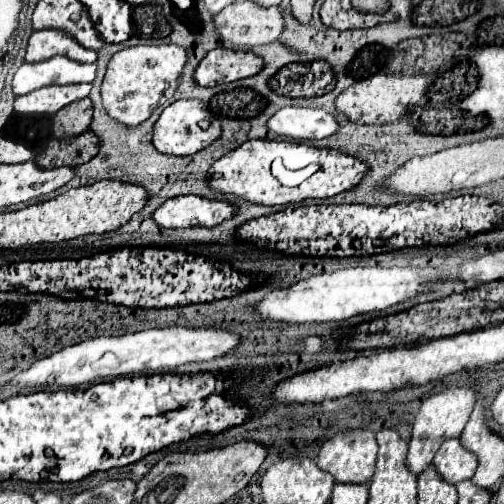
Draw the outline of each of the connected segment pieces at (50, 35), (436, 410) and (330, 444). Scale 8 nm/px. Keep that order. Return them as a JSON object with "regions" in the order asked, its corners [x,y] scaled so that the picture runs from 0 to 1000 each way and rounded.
{"regions":[[[[83,58],[83,62],[67,62],[60,69],[56,97],[52,97],[56,125],[91,121],[91,117],[111,113],[111,109],[131,109],[131,113],[159,121],[159,125],[187,125],[190,121],[190,101],[155,89],[147,81],[147,73],[139,73],[127,62]]],[[[901,768],[901,772],[885,772],[877,780],[853,784],[845,796],[837,796],[837,808],[821,831],[817,843],[817,871],[813,871],[813,891],[810,891],[810,927],[817,938],[833,938],[841,935],[841,927],[849,919],[857,919],[869,887],[897,867],[909,867],[937,819],[937,808],[944,800],[944,776],[937,768]]],[[[690,851],[690,855],[667,859],[643,875],[643,883],[635,887],[635,899],[631,899],[631,923],[635,923],[635,931],[663,942],[663,950],[671,958],[726,958],[742,938],[746,903],[750,903],[750,879],[746,879],[742,855]]]]}

